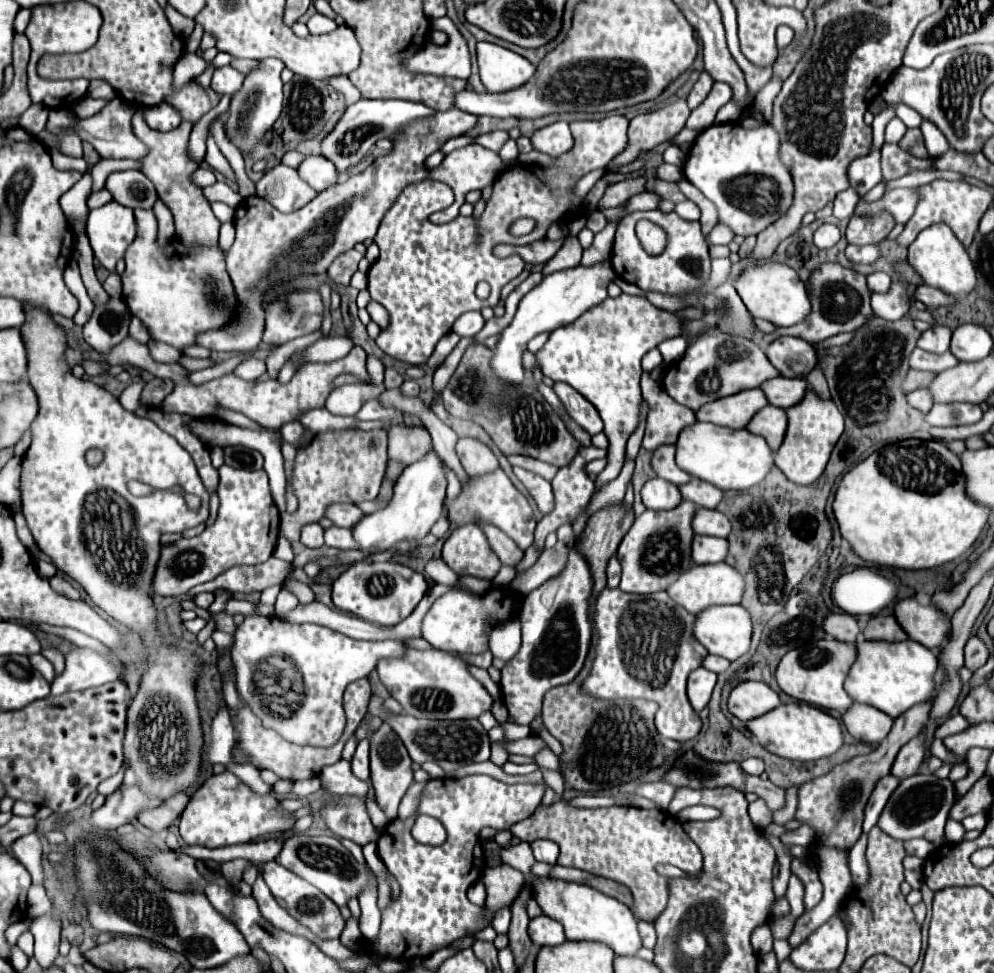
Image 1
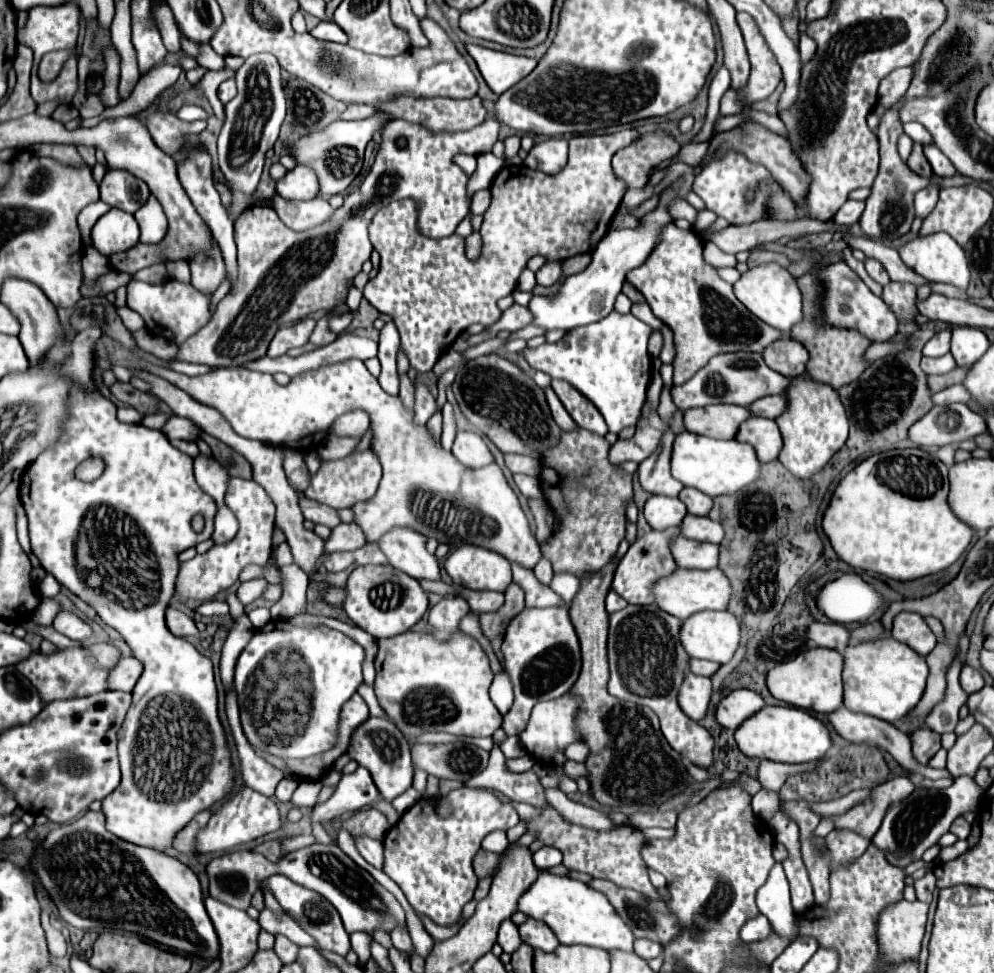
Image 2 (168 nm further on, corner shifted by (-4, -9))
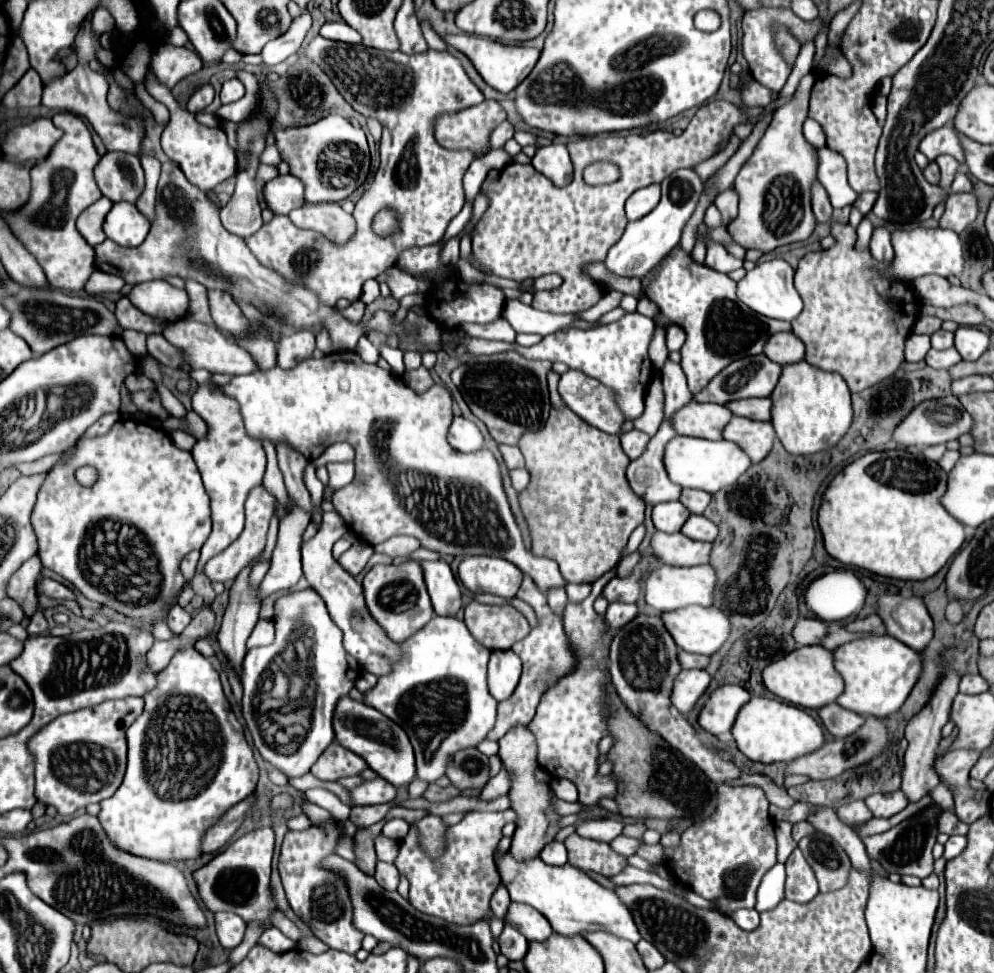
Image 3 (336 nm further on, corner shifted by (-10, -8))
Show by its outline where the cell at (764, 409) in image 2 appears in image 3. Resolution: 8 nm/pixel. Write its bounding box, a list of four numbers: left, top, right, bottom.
[728,399,772,421]

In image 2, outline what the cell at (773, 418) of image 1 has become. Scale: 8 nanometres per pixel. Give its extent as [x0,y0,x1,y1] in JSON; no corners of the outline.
[736,416,782,462]

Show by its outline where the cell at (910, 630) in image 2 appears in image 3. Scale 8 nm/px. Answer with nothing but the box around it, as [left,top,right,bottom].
[878,595,934,651]

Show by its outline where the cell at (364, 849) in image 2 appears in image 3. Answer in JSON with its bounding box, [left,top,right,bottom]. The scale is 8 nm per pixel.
[374,861,400,889]

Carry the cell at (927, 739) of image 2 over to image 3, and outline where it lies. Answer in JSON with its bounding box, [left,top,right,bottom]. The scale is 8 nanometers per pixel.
[902,671,960,801]

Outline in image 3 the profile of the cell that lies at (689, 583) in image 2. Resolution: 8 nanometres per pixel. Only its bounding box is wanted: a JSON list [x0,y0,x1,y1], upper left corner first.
[644,565,716,613]

